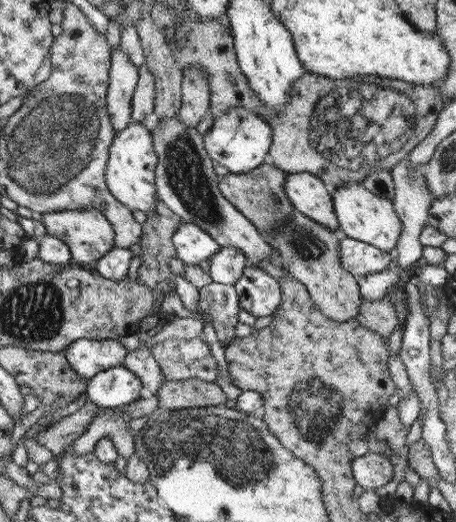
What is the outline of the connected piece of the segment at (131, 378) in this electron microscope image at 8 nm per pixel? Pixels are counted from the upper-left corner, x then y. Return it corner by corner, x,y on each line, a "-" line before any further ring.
122,366
100,371
88,380
85,394
88,402
100,409
114,409
139,399
138,377

